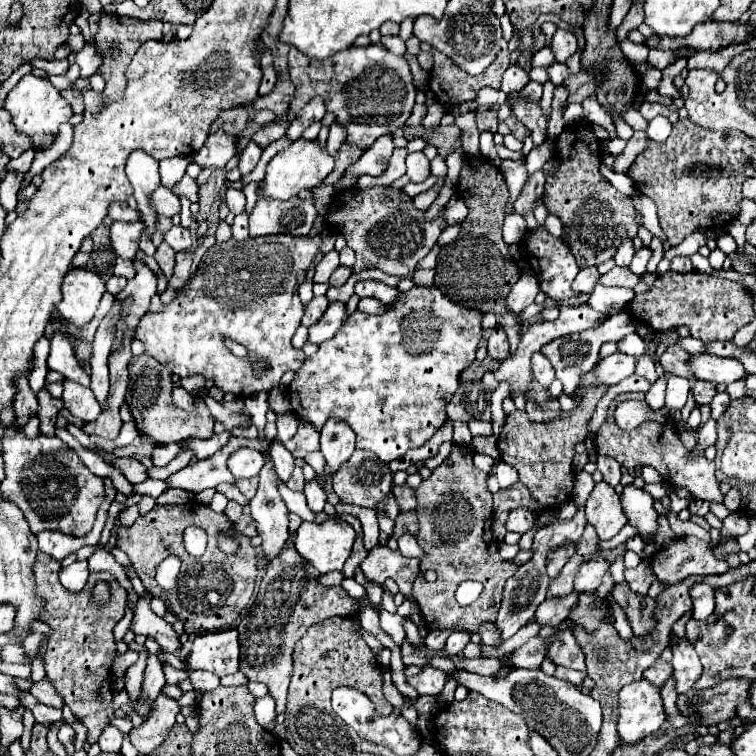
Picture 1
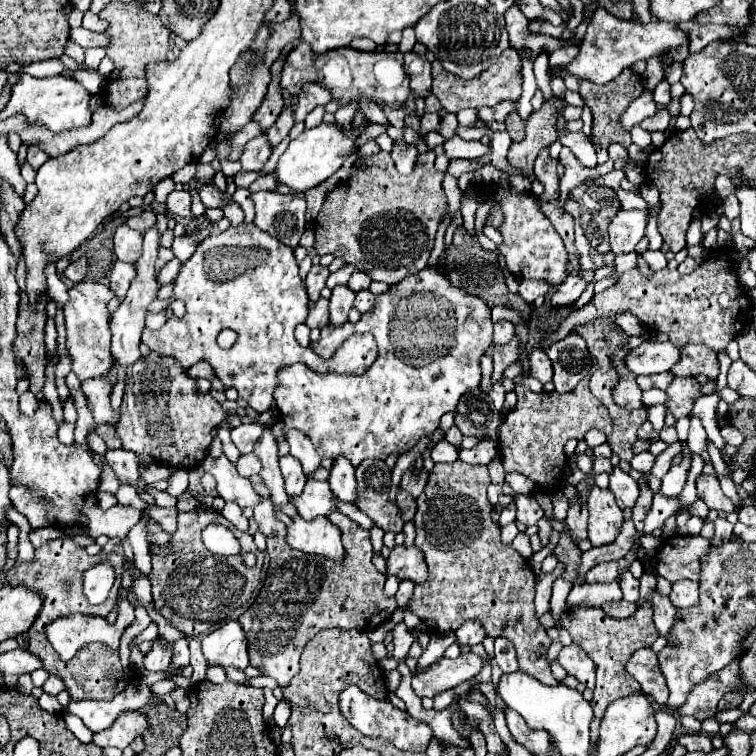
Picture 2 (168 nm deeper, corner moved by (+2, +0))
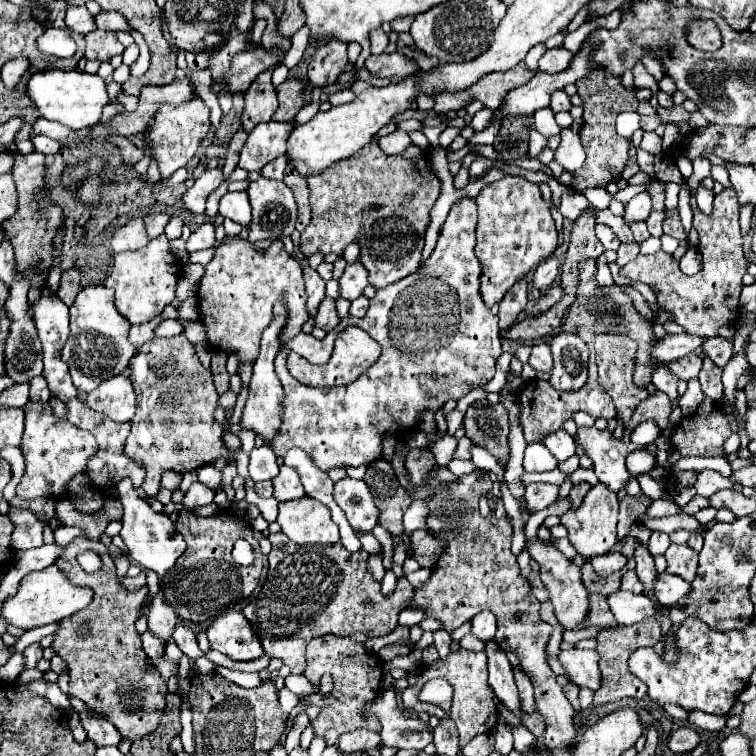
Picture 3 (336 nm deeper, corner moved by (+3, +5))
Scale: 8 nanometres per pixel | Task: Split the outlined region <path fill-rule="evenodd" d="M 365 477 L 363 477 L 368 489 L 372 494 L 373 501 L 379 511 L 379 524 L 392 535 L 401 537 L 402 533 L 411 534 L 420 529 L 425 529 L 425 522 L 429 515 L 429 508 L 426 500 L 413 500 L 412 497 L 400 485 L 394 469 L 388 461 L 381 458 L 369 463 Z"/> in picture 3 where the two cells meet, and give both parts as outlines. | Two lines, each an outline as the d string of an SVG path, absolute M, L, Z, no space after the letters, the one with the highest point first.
M384 458L369 463L367 469L363 480L379 511L379 524L393 536L401 537L405 533L403 516L413 499L400 485L394 469Z
M413 500L403 516L405 533L411 534L420 529L425 529L425 522L429 515L426 500Z

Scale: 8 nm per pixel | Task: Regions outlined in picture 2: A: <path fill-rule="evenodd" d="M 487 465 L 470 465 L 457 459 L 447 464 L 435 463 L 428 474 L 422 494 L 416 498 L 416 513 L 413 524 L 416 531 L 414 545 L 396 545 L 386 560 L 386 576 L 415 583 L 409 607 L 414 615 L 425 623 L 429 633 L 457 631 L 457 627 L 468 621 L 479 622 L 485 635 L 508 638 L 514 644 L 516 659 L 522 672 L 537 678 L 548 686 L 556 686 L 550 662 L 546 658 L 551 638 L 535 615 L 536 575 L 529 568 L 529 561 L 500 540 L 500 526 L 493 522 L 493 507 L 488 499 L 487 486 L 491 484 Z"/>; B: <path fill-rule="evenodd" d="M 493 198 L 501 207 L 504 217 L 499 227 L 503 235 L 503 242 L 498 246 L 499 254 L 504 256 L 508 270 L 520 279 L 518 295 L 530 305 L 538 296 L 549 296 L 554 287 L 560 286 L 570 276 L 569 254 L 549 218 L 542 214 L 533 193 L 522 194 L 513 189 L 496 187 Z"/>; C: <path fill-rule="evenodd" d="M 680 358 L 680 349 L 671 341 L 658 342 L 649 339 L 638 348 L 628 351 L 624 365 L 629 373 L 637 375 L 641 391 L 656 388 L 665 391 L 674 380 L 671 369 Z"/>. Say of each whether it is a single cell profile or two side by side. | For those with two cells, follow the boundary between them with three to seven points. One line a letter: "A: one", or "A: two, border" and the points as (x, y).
A: two, border (414, 544), (422, 554), (427, 568), (427, 577), (421, 583), (416, 584)
B: two, border (520, 279), (533, 278), (544, 280), (552, 288)
C: two, border (670, 371), (653, 373), (637, 375)

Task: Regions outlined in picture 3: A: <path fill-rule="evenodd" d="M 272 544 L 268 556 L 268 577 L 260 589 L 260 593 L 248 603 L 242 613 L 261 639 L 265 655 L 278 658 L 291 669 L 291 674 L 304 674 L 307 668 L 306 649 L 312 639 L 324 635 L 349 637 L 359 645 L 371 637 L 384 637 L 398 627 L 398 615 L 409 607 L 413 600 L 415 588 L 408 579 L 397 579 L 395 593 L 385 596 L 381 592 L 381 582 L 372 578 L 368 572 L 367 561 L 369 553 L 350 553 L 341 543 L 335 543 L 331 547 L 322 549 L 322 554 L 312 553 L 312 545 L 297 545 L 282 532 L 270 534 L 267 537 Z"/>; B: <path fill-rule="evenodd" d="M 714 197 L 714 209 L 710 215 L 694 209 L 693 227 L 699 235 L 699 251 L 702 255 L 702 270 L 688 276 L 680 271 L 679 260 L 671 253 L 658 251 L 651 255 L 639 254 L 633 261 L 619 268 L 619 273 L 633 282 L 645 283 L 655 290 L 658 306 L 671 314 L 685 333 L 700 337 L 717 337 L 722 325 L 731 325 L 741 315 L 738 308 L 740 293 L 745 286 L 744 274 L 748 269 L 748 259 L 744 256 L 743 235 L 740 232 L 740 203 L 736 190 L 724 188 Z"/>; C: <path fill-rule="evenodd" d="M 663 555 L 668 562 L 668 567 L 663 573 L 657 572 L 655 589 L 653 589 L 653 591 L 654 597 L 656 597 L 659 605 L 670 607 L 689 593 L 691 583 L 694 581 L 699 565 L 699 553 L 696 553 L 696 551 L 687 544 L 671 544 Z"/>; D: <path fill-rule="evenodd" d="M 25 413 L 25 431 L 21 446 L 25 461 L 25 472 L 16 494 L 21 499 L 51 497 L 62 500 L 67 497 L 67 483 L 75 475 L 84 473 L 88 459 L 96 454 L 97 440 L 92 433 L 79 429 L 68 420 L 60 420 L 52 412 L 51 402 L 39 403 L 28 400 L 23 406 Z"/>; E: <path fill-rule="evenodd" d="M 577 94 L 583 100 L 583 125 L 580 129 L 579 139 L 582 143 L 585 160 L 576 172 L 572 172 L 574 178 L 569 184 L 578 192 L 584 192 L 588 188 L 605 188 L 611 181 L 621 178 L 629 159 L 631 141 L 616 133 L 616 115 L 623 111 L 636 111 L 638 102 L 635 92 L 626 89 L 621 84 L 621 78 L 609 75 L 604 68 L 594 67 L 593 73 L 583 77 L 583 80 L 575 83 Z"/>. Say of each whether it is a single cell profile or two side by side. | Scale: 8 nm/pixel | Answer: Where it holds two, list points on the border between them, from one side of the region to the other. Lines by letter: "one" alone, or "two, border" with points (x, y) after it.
A: one
B: one
C: two, border (665, 571), (678, 575), (690, 583)
D: one
E: one

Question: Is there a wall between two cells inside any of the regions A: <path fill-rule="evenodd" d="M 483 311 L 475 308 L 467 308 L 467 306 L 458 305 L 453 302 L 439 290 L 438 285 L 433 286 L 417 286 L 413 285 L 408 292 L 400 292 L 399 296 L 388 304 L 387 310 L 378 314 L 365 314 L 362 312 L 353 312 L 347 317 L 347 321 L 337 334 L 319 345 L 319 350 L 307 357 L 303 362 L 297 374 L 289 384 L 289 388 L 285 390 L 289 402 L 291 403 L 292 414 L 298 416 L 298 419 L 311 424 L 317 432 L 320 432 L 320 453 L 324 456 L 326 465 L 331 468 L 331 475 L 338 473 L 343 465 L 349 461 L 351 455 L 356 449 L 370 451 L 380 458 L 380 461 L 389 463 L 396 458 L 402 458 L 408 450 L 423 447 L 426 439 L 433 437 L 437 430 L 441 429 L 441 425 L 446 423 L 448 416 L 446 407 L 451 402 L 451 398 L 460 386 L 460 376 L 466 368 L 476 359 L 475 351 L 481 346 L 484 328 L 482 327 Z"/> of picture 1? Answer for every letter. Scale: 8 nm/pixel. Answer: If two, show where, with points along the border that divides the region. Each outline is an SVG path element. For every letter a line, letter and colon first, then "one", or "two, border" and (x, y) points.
A: two, border (321, 433), (322, 426), (330, 418), (342, 420), (354, 433), (356, 448)

